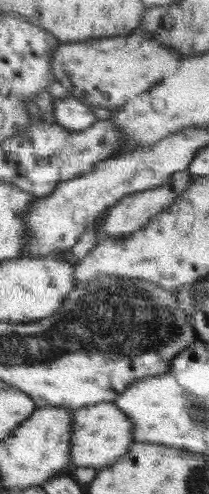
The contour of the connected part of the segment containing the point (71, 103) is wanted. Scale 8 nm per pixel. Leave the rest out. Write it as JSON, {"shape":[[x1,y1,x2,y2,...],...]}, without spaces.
{"shape":[[70,95,56,99,54,107,49,119,69,130,83,131,99,120,90,107]]}

